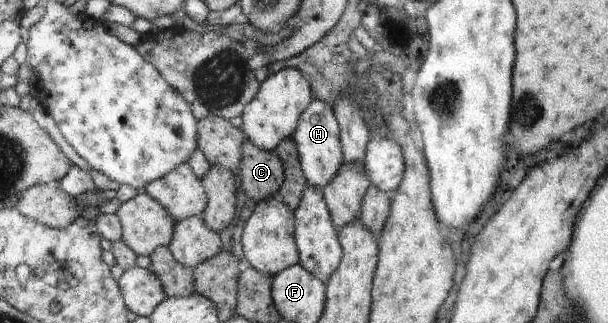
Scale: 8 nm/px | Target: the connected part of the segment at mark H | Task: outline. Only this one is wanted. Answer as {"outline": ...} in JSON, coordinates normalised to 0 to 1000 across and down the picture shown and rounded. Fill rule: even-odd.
{"outline":[[[515,303],[503,341],[493,356],[493,372],[482,415],[497,533],[507,576],[516,576],[528,591],[539,576],[539,563],[556,539],[566,498],[563,449],[558,430],[558,384],[548,334],[536,316]]]}

